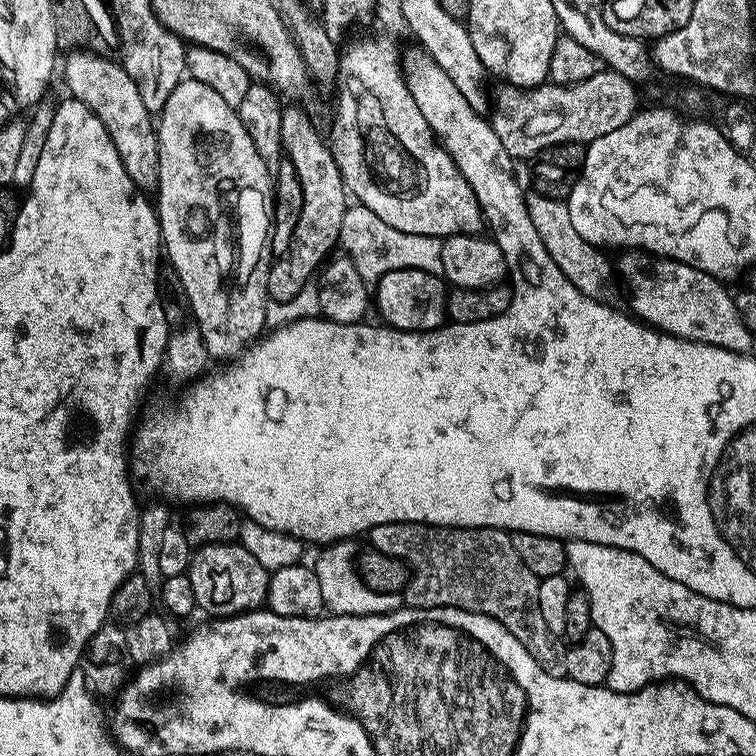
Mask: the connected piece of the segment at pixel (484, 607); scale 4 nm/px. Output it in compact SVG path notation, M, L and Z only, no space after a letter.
M386 522L382 526L374 526L366 533L366 540L371 547L376 548L382 554L390 554L404 561L410 569L408 584L404 587L403 603L410 608L457 608L458 610L466 610L467 612L481 612L495 620L501 620L509 630L517 633L522 638L522 646L526 646L528 653L534 658L534 662L538 662L538 666L542 666L542 670L546 670L551 676L567 676L566 670L566 644L559 635L551 633L547 628L542 611L539 609L538 592L540 577L530 574L530 570L526 567L526 562L522 562L522 558L518 558L518 550L514 550L512 545L512 537L505 532L503 528L440 528L437 524L415 524L414 522Z

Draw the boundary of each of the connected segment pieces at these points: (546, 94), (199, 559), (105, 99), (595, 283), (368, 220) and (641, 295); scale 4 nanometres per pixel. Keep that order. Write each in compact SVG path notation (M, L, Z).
M601 70L594 78L574 84L545 82L536 87L501 85L494 102L490 123L502 146L514 160L535 159L541 152L560 144L581 143L585 146L610 130L618 130L638 111L637 85L622 74Z
M208 544L205 548L197 548L193 551L192 561L188 563L187 576L194 590L196 607L200 612L209 612L207 615L212 618L221 616L236 616L239 612L250 612L265 607L268 599L268 569L246 550L243 544Z
M72 50L67 53L68 57L63 57L62 72L64 68L64 84L68 87L67 95L71 99L82 102L94 113L106 126L106 134L114 142L114 150L118 150L118 158L130 174L130 178L136 183L137 189L152 190L158 183L158 142L156 141L156 124L154 123L153 113L146 110L142 102L142 97L138 95L138 86L134 86L134 78L126 74L123 63L106 56L97 56L94 52L83 50Z
M543 194L535 195L528 196L530 222L536 224L538 238L542 238L546 250L550 250L550 258L558 262L562 274L566 274L566 278L570 278L570 282L577 286L578 290L582 290L587 296L599 297L604 283L608 280L608 268L610 272L610 260L608 264L607 258L604 257L607 255L599 247L587 244L578 234L578 230L570 226L568 206L563 199Z
M359 202L349 205L343 215L339 238L341 249L351 258L360 278L369 286L374 286L386 274L400 269L420 269L427 273L442 274L443 241L439 237L395 230L394 226L383 222L374 210Z
M628 250L623 253L620 261L615 261L614 268L620 271L622 279L628 283L628 292L632 295L631 311L641 321L647 322L651 327L667 332L670 336L677 336L683 340L702 342L710 346L725 348L731 352L751 353L754 334L744 325L742 318L738 318L738 306L733 293L727 292L725 285L715 276L706 274L694 266L686 266L677 260L657 258L650 252Z

